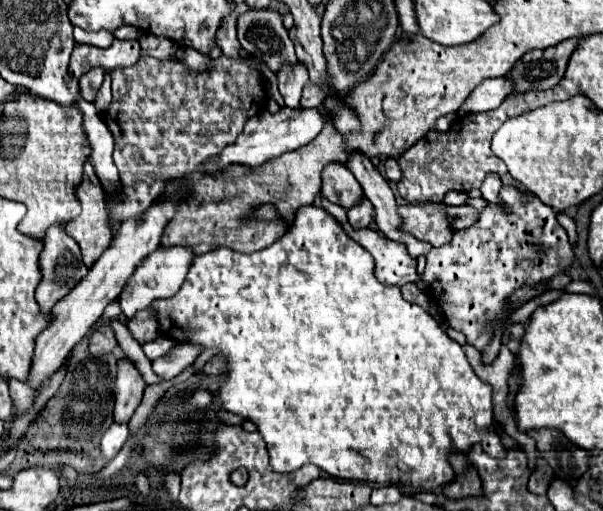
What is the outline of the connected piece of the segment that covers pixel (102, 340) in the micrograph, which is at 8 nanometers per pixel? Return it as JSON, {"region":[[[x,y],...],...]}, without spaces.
{"region":[[[103,324],[99,326],[91,338],[89,338],[89,352],[93,356],[103,356],[103,354],[109,354],[117,348],[117,338],[115,338],[115,332],[109,324]]]}

